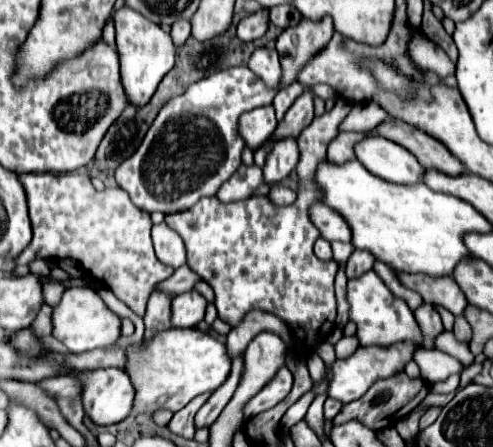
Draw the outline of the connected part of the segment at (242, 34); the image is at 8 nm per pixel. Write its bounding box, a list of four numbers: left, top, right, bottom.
[238,9,268,41]

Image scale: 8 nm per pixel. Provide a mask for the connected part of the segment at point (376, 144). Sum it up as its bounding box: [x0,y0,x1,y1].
[354,137,424,185]

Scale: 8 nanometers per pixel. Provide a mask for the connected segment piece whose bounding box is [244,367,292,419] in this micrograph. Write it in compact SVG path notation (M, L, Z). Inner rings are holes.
M280 367L278 373L274 375L274 379L256 395L250 399L250 403L244 407L244 415L250 419L274 405L278 405L292 387L292 373L288 371L288 367Z

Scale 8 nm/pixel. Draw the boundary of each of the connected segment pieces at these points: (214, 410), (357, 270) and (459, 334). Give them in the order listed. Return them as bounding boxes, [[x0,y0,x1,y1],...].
[[196,357,242,429],[346,249,376,279],[453,316,472,344]]

